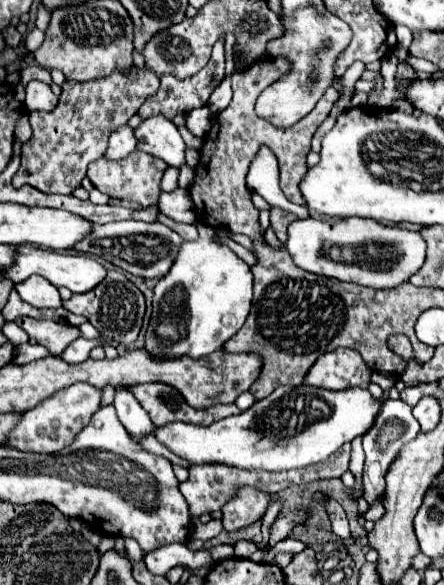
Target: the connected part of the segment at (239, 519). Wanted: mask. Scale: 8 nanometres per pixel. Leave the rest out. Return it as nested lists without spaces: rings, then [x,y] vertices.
[[[240,489],[240,493],[222,507],[224,529],[242,529],[252,525],[260,515],[264,515],[268,499],[268,493],[256,493],[256,489]]]

